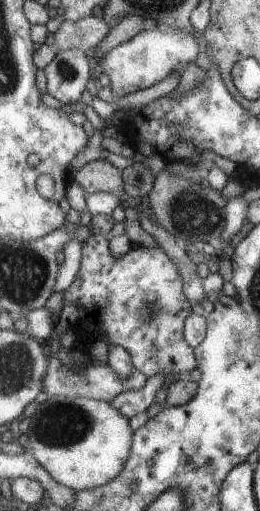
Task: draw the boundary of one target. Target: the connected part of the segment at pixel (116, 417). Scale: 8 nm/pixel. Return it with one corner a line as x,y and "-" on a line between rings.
47,396
43,403
38,403
29,419
26,434
28,441
26,449
35,462
42,466
56,483
74,491
100,487
109,483
115,475
119,475
127,459
132,437
129,420
119,415
119,411
113,409
109,402
68,396

